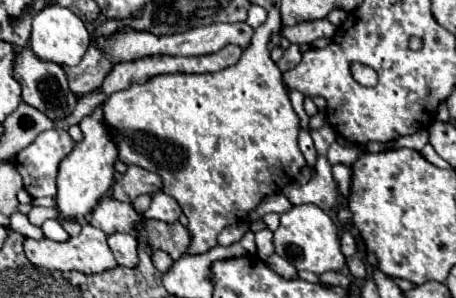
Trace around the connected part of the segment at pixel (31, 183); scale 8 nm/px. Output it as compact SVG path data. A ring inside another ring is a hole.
M46 130L38 138L20 150L16 156L16 168L24 178L24 188L32 198L56 196L58 164L74 148L66 130Z

